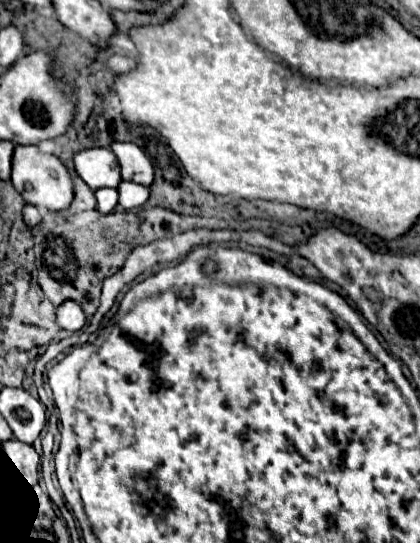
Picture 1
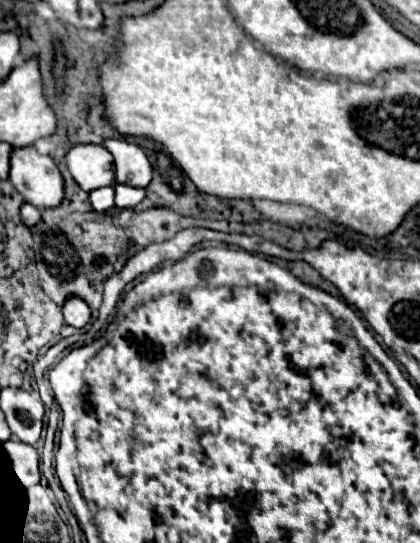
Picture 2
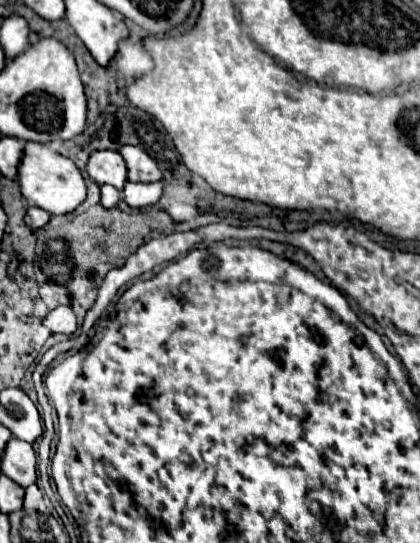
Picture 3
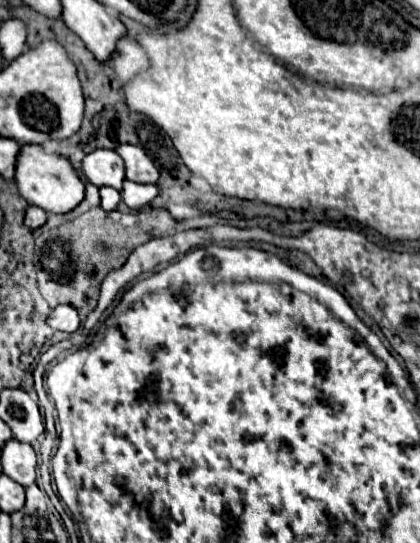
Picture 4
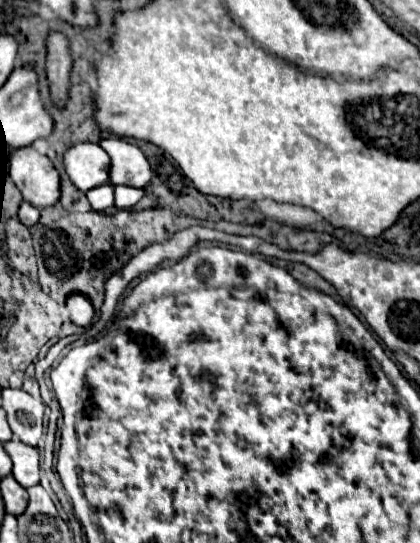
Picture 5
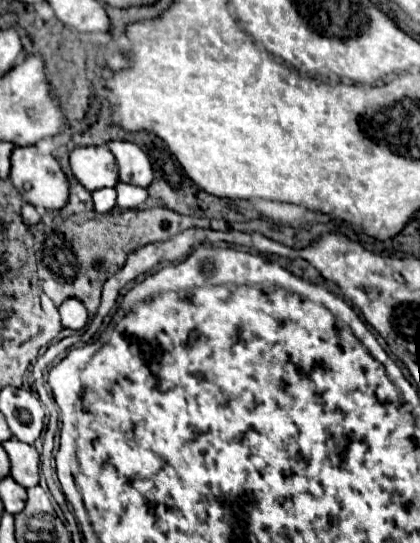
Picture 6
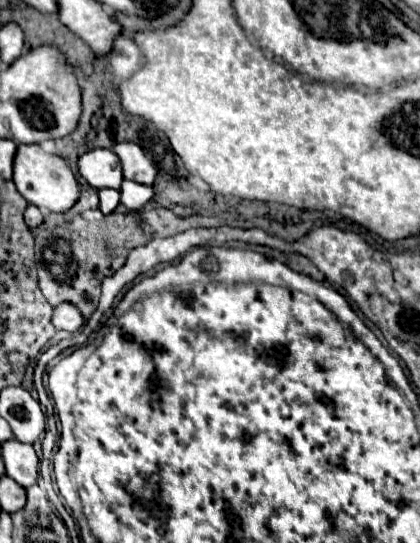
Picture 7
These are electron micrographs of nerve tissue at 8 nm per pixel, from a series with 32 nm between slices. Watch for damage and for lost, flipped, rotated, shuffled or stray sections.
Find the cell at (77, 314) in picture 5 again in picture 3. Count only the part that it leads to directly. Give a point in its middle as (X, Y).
(61, 320)

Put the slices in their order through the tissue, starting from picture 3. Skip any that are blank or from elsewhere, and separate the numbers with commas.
3, 4, 7, 1, 6, 2, 5

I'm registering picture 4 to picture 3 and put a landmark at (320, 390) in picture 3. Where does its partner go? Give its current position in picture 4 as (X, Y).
(320, 390)

